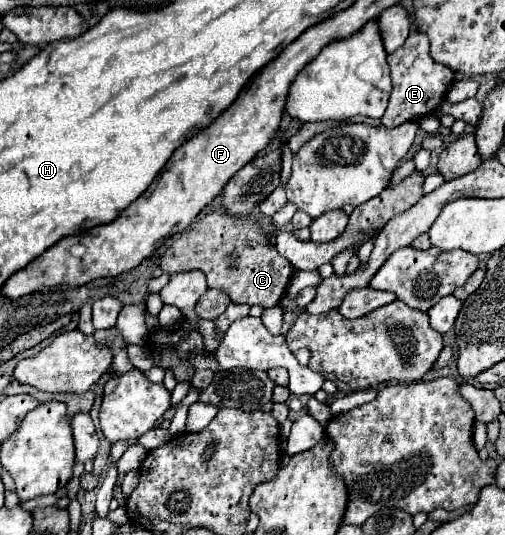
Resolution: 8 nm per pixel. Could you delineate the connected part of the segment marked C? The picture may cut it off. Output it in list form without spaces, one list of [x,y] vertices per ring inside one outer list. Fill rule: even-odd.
[[[215,211],[195,221],[173,241],[161,257],[161,269],[167,273],[201,269],[207,275],[209,289],[225,291],[233,303],[273,307],[287,293],[293,267],[277,253],[277,249],[269,247],[265,229],[261,229],[259,221],[229,217]],[[229,257],[235,259],[233,265],[229,263]]]

